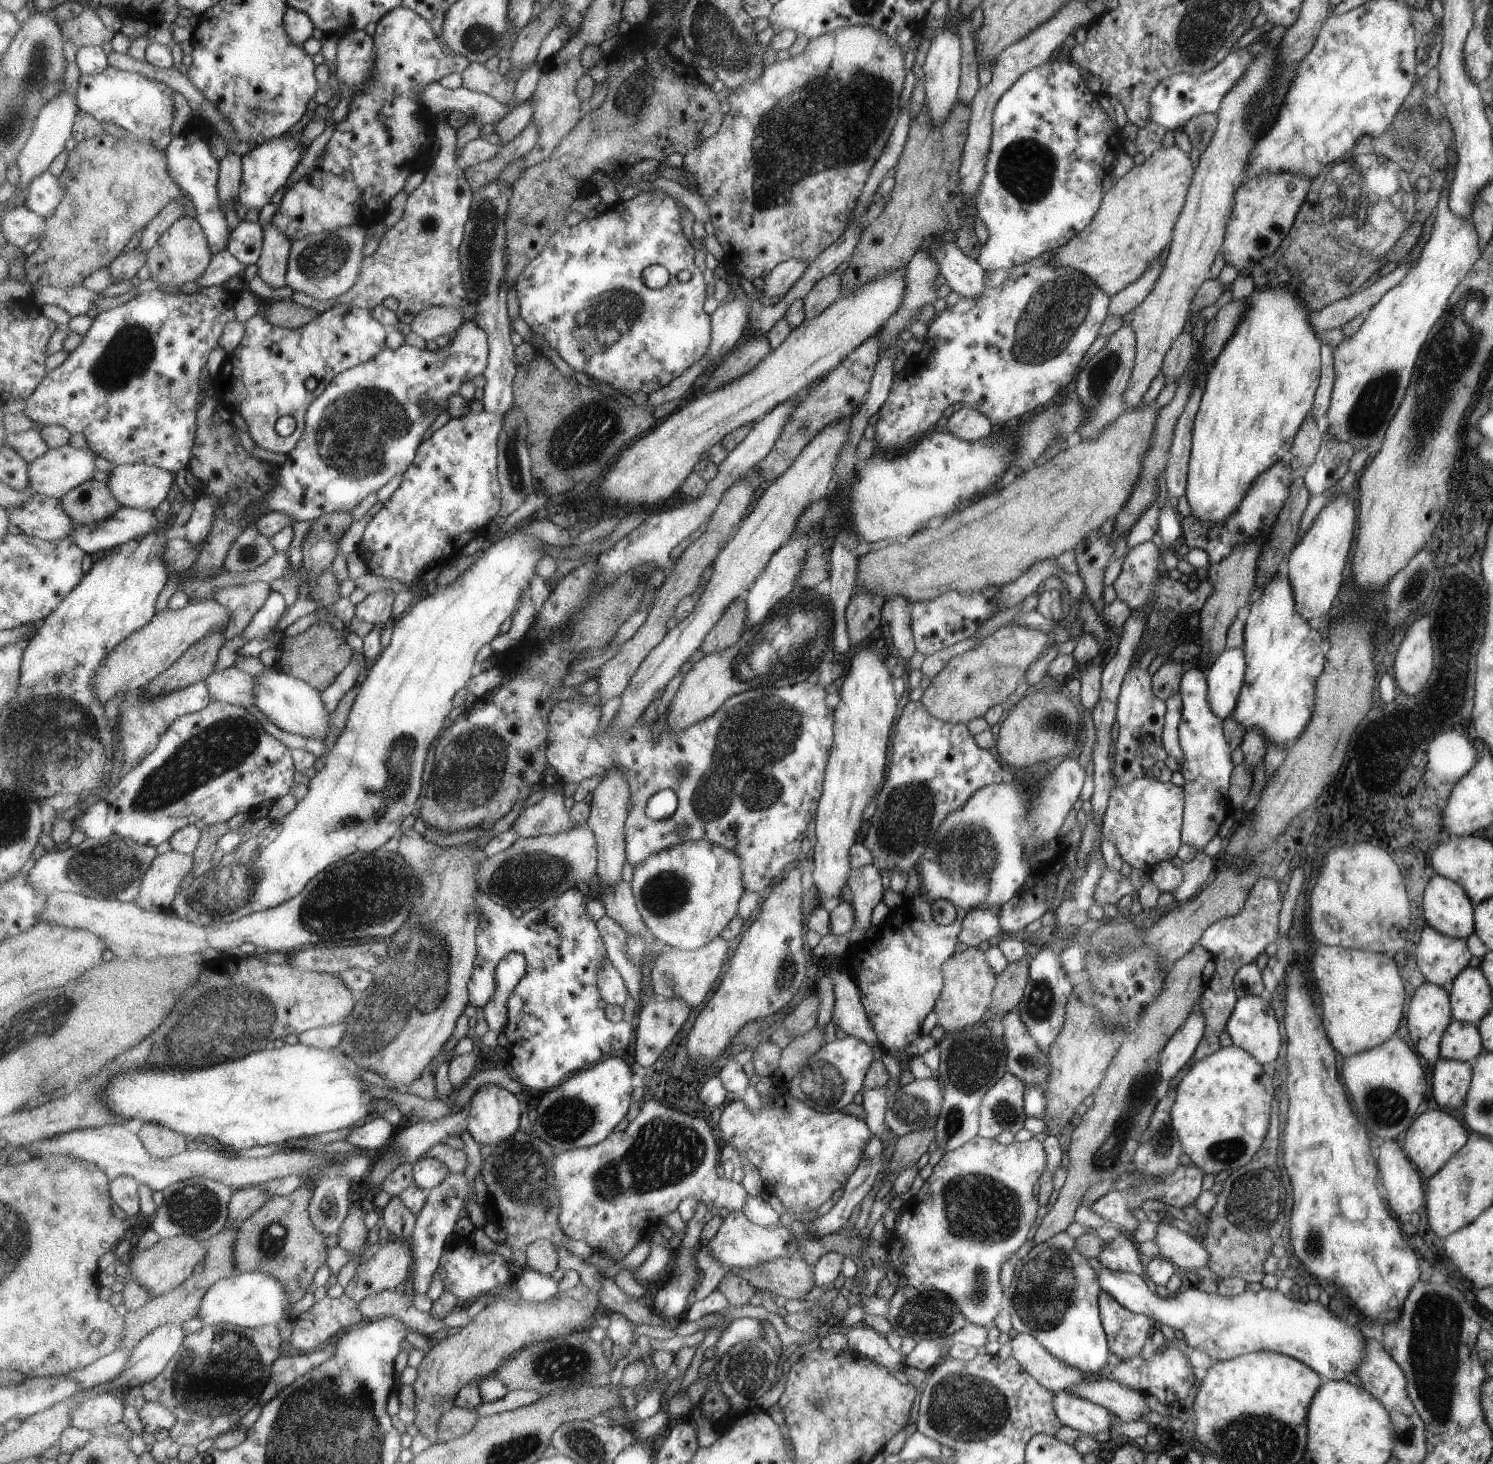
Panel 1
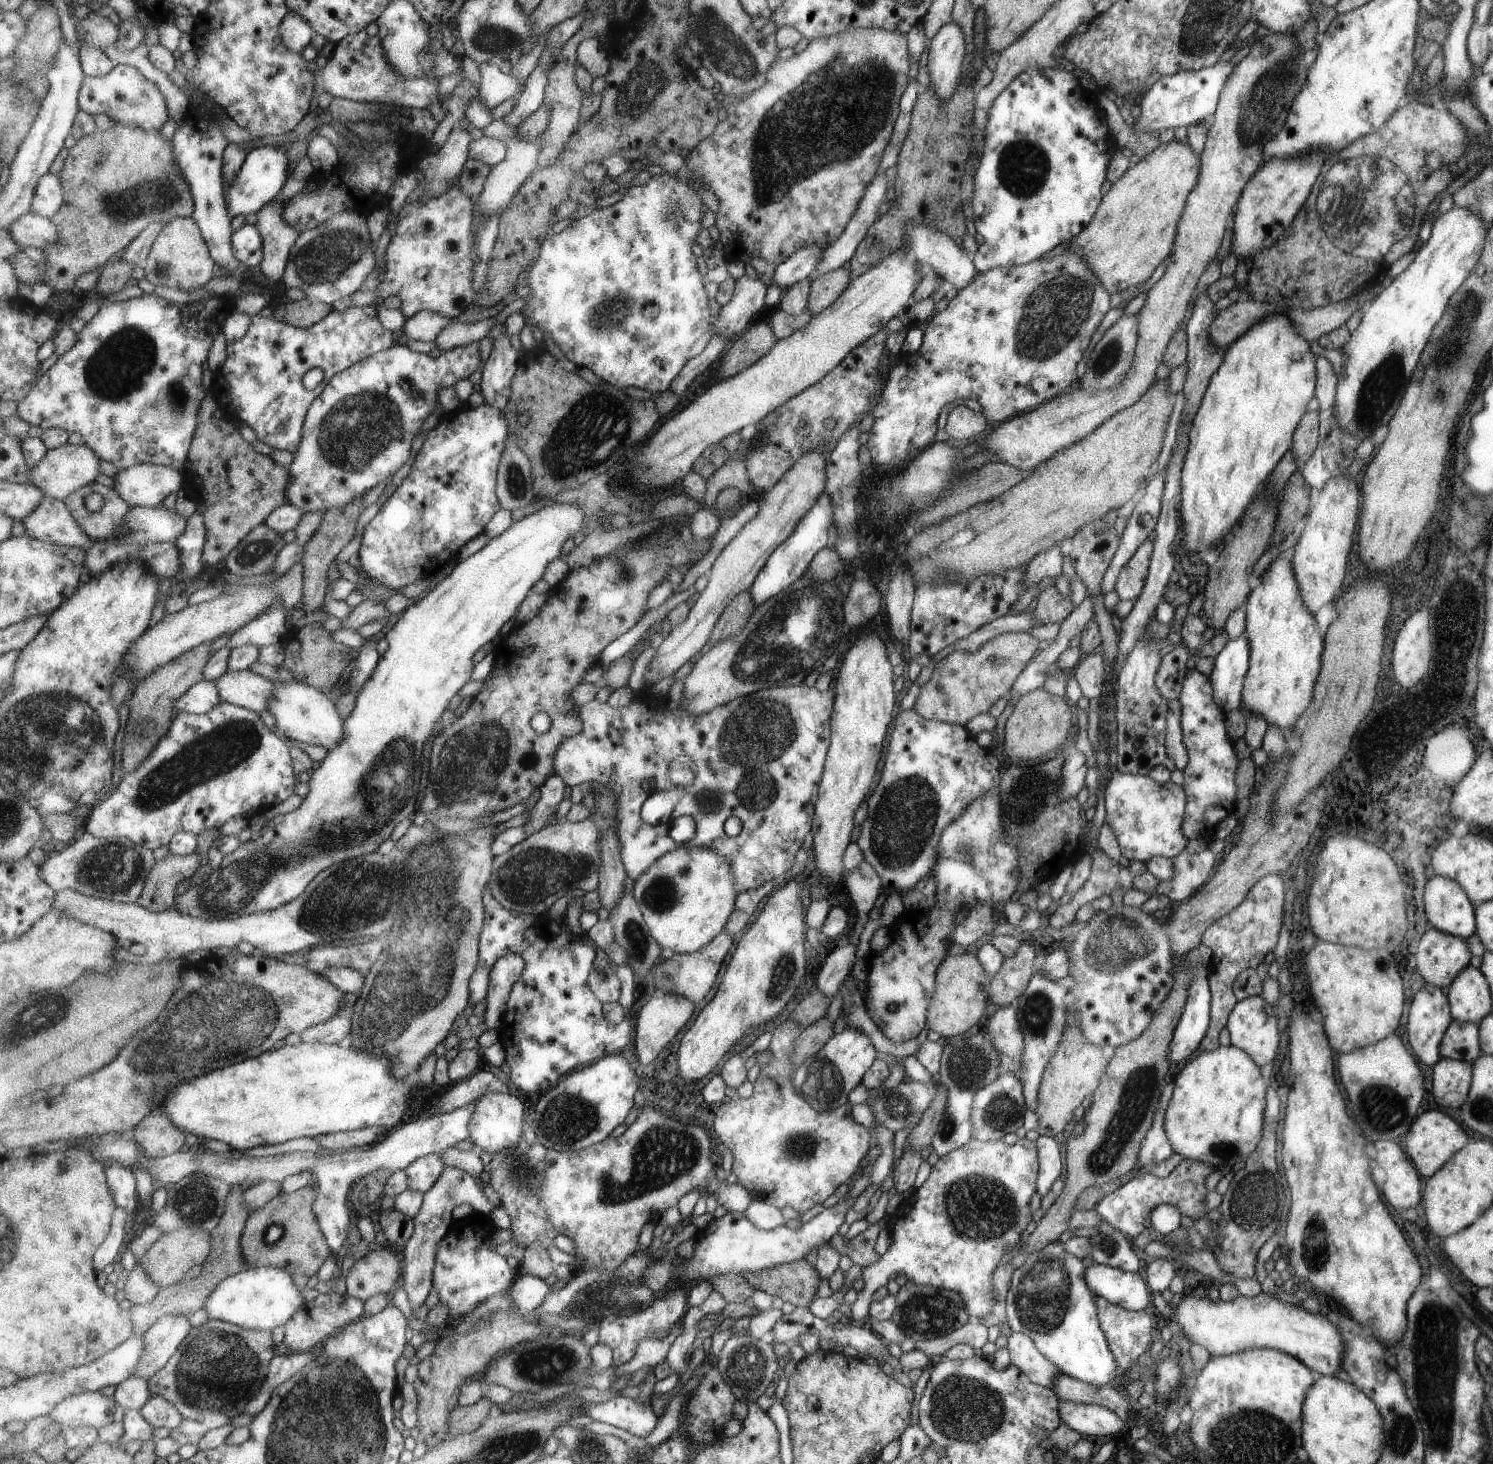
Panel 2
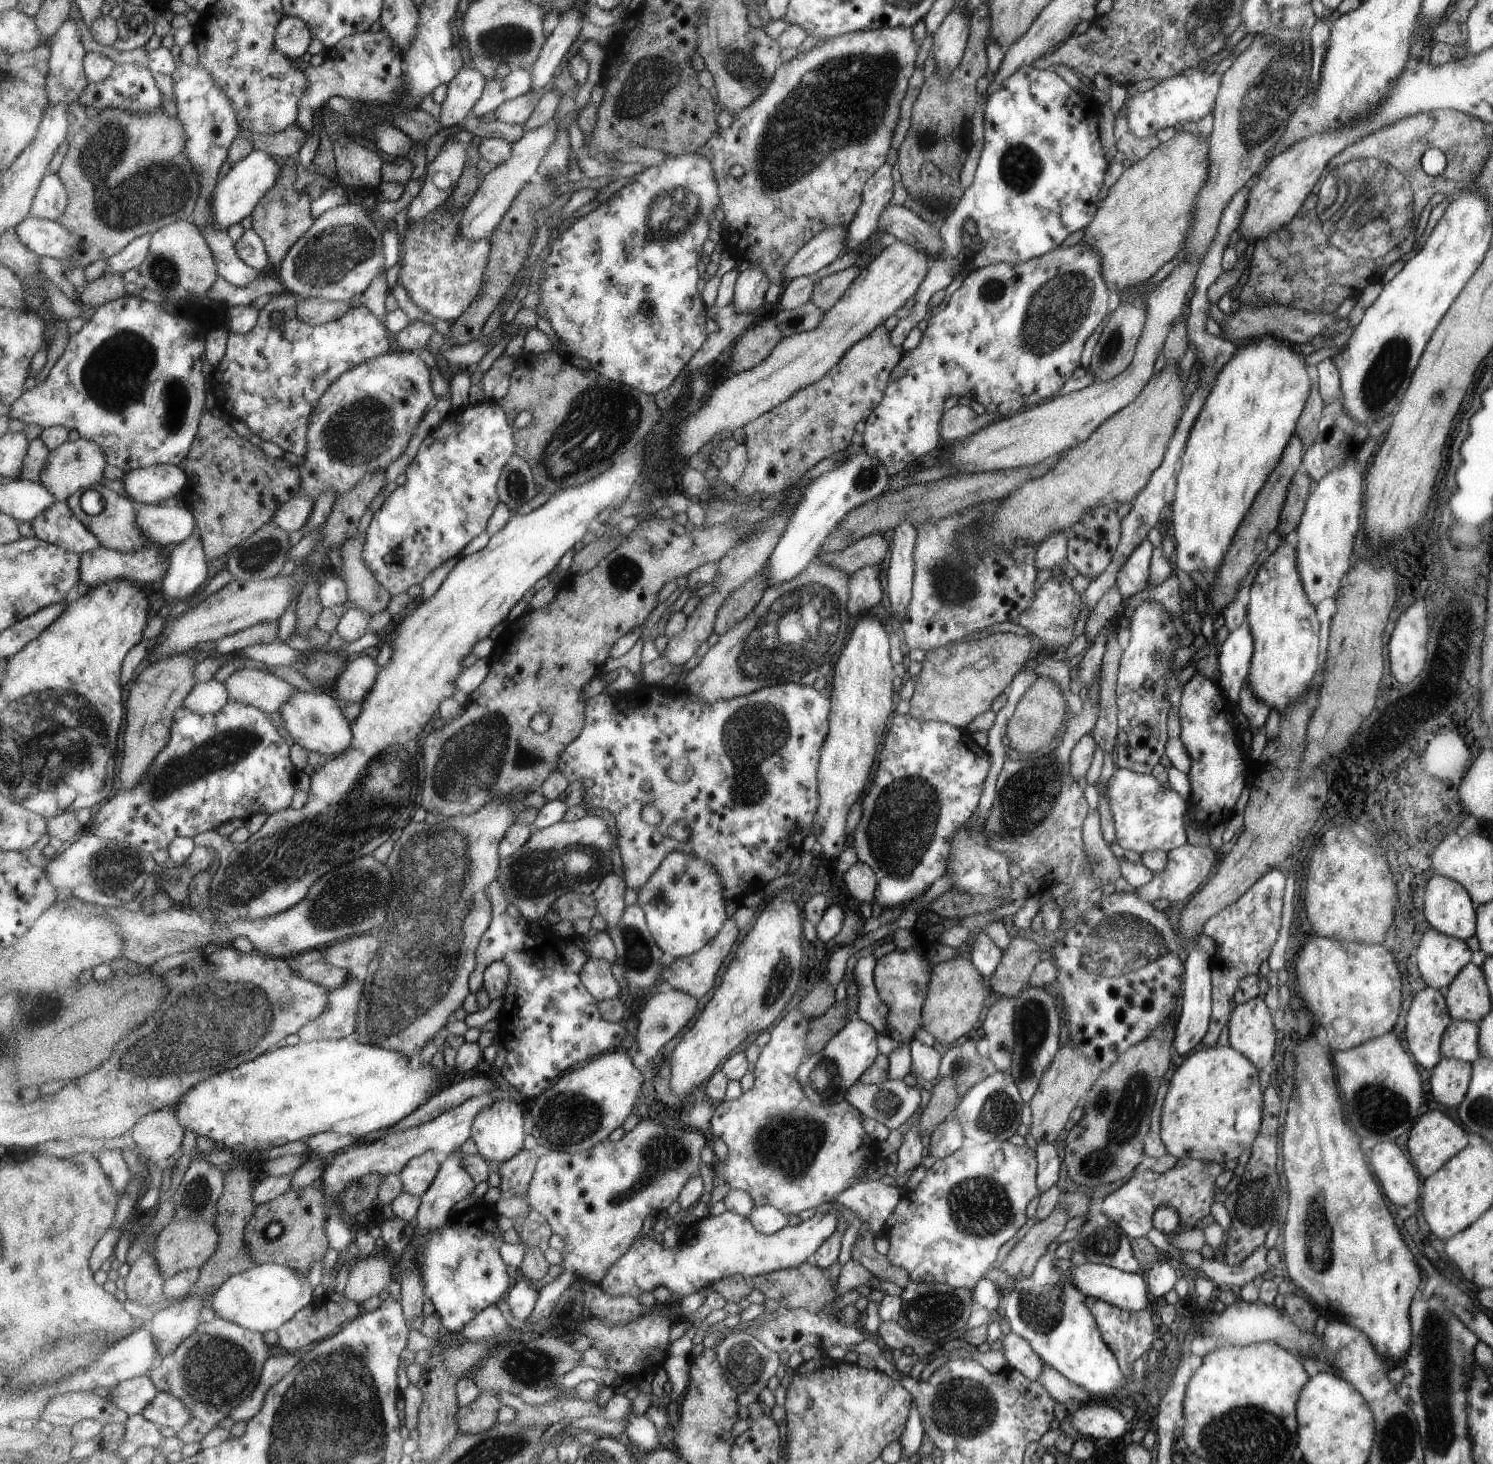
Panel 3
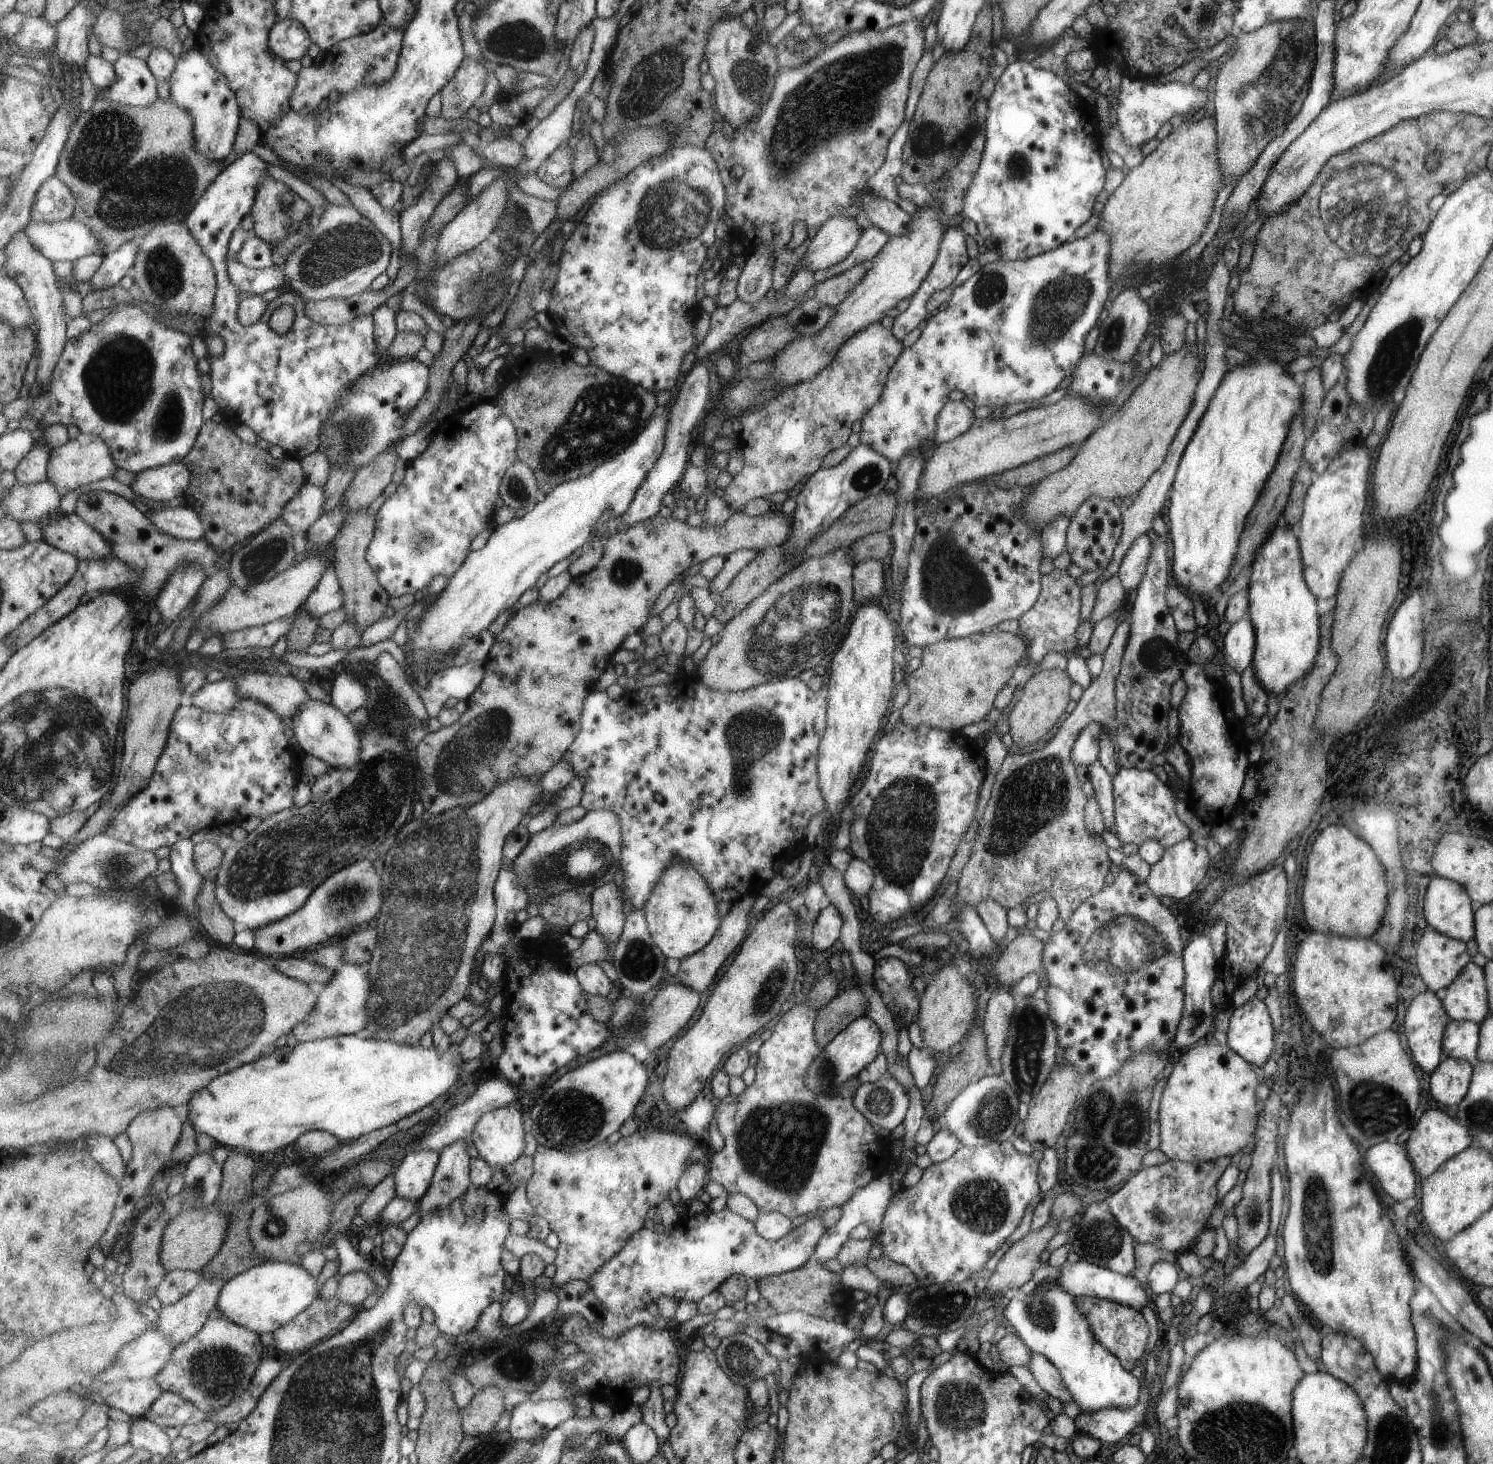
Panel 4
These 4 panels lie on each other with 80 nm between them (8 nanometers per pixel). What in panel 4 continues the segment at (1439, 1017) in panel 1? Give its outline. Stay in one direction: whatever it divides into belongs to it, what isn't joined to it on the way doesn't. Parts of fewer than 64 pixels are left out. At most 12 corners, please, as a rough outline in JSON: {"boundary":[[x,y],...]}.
{"boundary":[[1433,991],[1403,1018],[1409,1052],[1427,1074],[1443,1058],[1450,1021]]}

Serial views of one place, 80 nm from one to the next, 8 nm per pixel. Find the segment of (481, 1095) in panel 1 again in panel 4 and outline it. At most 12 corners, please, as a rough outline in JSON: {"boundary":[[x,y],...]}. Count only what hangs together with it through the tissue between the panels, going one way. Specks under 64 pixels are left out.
{"boundary":[[513,1102],[483,1116],[471,1137],[503,1169],[525,1152]]}

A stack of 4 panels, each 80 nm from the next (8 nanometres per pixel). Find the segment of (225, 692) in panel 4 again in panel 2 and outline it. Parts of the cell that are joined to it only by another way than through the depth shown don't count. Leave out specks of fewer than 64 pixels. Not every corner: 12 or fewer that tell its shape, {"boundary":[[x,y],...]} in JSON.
{"boundary":[[205,679],[177,699],[176,714],[202,715],[221,702],[216,682]]}

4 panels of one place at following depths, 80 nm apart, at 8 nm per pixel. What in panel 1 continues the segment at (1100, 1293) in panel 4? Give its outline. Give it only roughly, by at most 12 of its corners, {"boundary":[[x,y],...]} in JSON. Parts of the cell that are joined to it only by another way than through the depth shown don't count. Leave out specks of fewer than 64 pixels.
{"boundary":[[1103,1267],[1101,1291],[1214,1361],[1271,1351],[1327,1381],[1362,1364],[1359,1328],[1278,1289],[1161,1297]]}

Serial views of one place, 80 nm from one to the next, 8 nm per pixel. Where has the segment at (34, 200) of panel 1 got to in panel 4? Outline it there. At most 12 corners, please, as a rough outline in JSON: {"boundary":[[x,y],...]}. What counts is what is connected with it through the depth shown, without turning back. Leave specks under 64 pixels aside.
{"boundary":[[57,174],[42,184],[34,222],[72,218],[75,197]]}

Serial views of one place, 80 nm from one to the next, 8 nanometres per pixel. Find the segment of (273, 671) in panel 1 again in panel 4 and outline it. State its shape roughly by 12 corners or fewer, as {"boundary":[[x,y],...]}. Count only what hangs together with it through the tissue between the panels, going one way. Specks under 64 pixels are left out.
{"boundary":[[332,701],[291,718],[303,753],[337,768],[360,762],[361,739]]}

